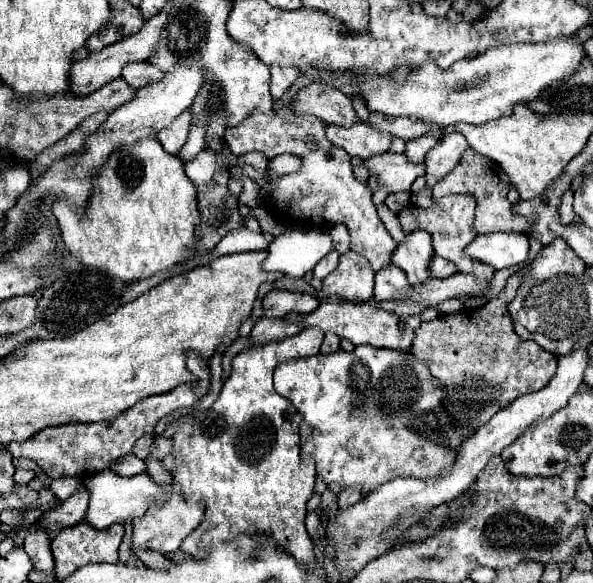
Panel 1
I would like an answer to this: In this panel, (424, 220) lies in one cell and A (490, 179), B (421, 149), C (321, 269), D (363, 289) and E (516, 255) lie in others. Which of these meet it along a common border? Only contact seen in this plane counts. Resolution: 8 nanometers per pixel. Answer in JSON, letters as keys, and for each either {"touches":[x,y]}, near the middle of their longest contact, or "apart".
{"A":{"touches":[474,208]},"B":"apart","C":"apart","D":"apart","E":{"touches":[475,259]}}

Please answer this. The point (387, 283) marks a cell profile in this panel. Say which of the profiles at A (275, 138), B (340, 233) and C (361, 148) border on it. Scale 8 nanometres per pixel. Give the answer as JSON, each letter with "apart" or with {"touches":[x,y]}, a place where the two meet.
{"A":{"touches":[382,268]},"B":"apart","C":"apart"}

